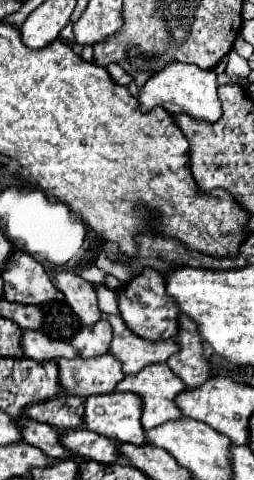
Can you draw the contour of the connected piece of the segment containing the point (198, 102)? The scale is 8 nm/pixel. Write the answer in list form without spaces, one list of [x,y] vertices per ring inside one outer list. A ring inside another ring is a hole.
[[[169,63],[163,71],[159,71],[157,75],[153,75],[147,81],[147,87],[143,87],[143,91],[139,93],[139,103],[143,107],[143,111],[151,111],[153,107],[163,107],[165,111],[169,111],[171,115],[189,115],[197,121],[205,121],[205,123],[215,123],[223,111],[221,111],[221,101],[217,97],[217,75],[215,71],[203,71],[195,65],[189,63]]]

